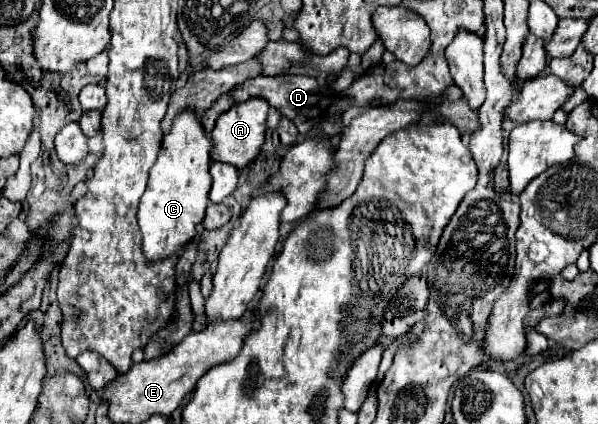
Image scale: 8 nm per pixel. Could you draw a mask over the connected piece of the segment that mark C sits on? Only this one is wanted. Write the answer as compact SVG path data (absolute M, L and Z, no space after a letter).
M191 108L181 110L173 118L171 132L163 138L159 158L149 172L147 190L137 212L143 234L143 252L149 260L161 260L179 252L197 234L195 226L203 220L209 204L211 148L213 140L207 136L201 116Z

